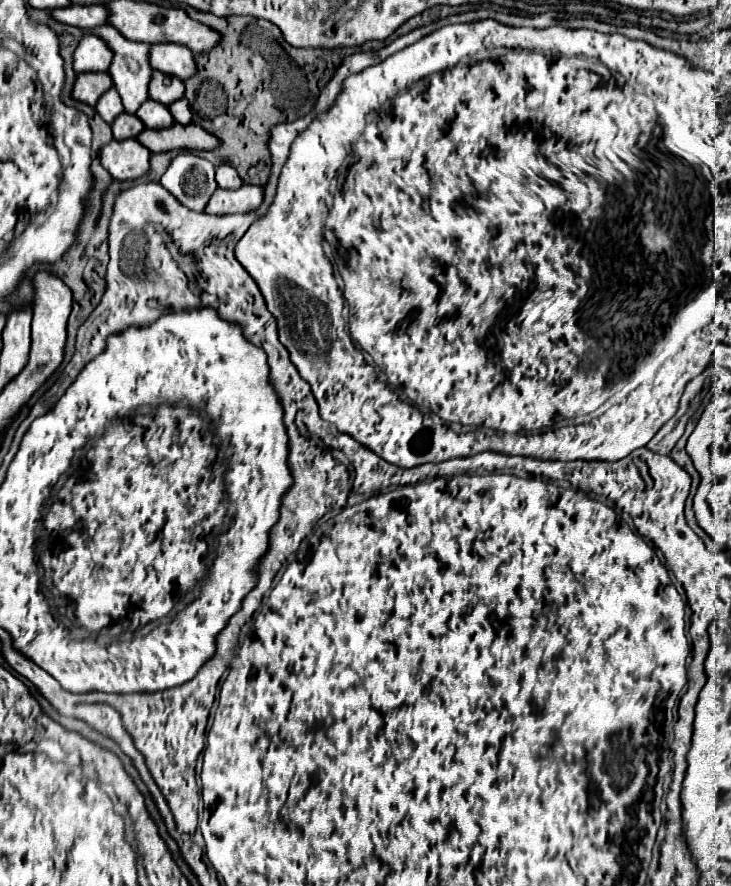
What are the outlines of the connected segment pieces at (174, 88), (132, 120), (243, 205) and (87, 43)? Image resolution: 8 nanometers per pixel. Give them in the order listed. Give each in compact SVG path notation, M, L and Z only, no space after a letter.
M153 72L153 80L149 80L149 98L169 106L171 102L183 98L183 92L185 92L185 86L181 80L161 72Z
M119 114L117 120L113 120L111 130L113 130L113 138L115 140L127 140L127 138L135 138L139 136L139 132L145 126L141 124L141 120L137 120L135 114Z
M241 186L237 190L217 190L209 198L209 204L205 206L205 214L221 216L221 214L239 214L259 208L263 200L263 188L261 186Z
M85 34L73 52L73 70L81 72L105 72L111 64L113 52L97 36Z

